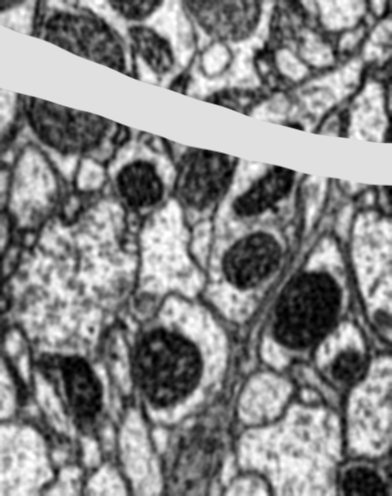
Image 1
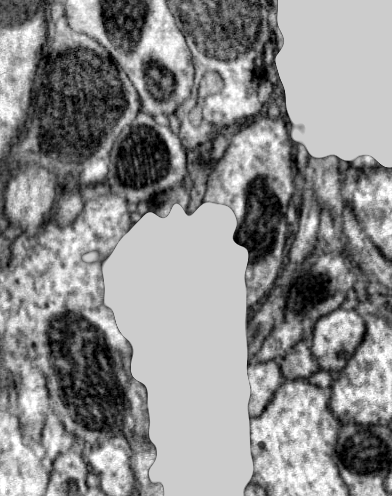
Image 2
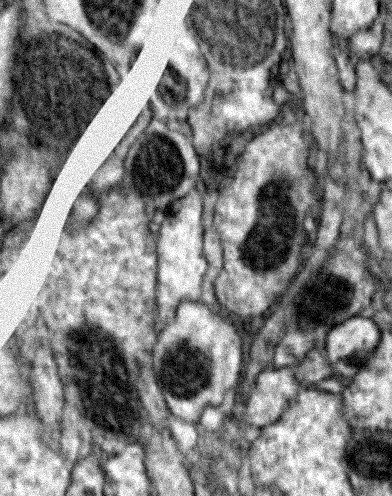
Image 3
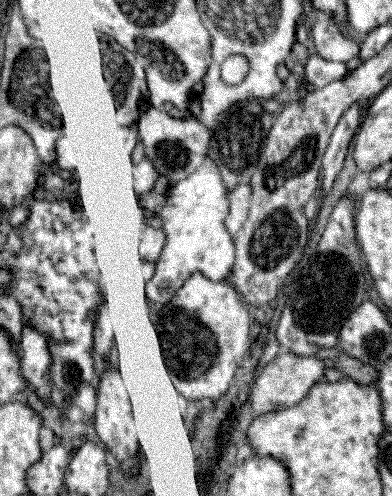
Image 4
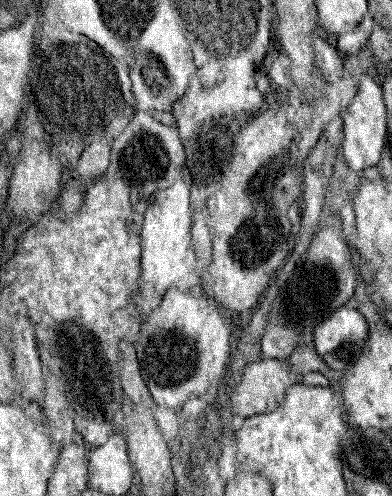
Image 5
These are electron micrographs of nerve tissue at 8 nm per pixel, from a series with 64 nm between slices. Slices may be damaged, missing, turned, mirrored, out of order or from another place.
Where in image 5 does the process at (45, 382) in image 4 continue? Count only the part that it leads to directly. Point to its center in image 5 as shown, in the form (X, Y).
(57, 406)

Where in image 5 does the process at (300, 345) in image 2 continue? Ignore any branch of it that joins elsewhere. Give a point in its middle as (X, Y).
(303, 360)

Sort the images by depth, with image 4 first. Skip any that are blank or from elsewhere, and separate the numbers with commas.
4, 1, 5, 3, 2

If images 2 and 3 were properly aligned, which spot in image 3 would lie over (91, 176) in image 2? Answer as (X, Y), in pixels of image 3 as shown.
(105, 183)

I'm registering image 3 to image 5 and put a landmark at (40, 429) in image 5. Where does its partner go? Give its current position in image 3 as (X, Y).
(58, 439)

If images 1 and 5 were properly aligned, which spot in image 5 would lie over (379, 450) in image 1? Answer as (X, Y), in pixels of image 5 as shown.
(385, 424)

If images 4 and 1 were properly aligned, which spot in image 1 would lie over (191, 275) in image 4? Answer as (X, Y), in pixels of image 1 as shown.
(169, 290)

